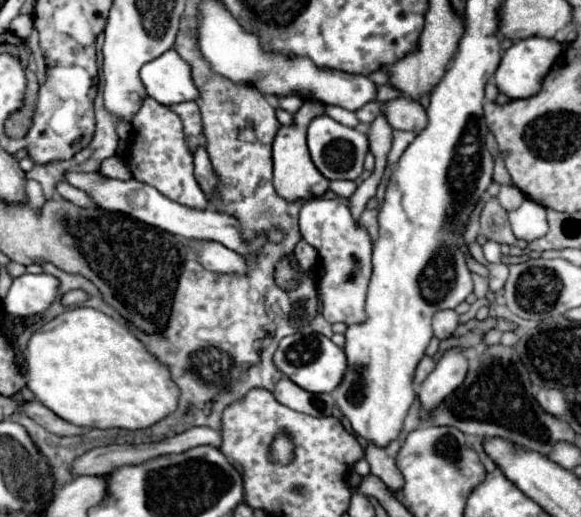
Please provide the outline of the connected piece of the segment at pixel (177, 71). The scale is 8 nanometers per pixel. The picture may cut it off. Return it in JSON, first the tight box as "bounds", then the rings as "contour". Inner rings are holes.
{"bounds":[139,50,197,104],"contour":[[[167,50],[159,58],[143,64],[139,74],[147,94],[159,104],[179,104],[197,98],[191,70],[175,50]]]}

